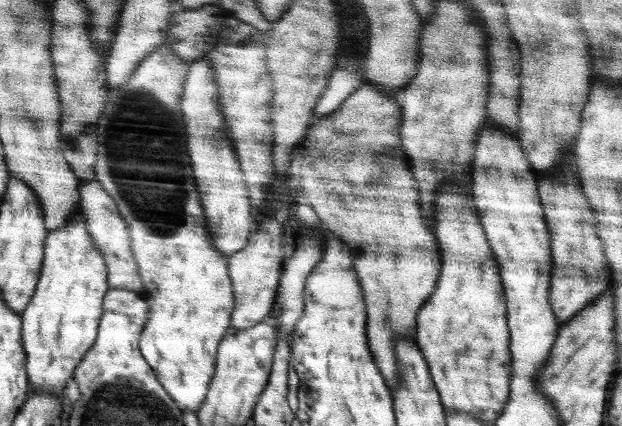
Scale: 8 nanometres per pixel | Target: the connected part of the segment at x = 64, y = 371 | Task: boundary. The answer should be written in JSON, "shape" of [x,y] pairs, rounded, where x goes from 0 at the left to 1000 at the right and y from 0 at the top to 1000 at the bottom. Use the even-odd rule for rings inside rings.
{"shape":[[[127,500],[121,512],[114,512],[108,531],[82,542],[74,566],[74,615],[61,681],[37,737],[37,803],[47,829],[43,871],[53,918],[79,918],[106,939],[105,913],[111,904],[111,890],[122,885],[121,873],[138,829],[143,829],[158,800],[164,744],[170,730],[169,702],[177,683],[175,624],[166,592],[153,573],[150,549],[140,535],[140,507]]]}

